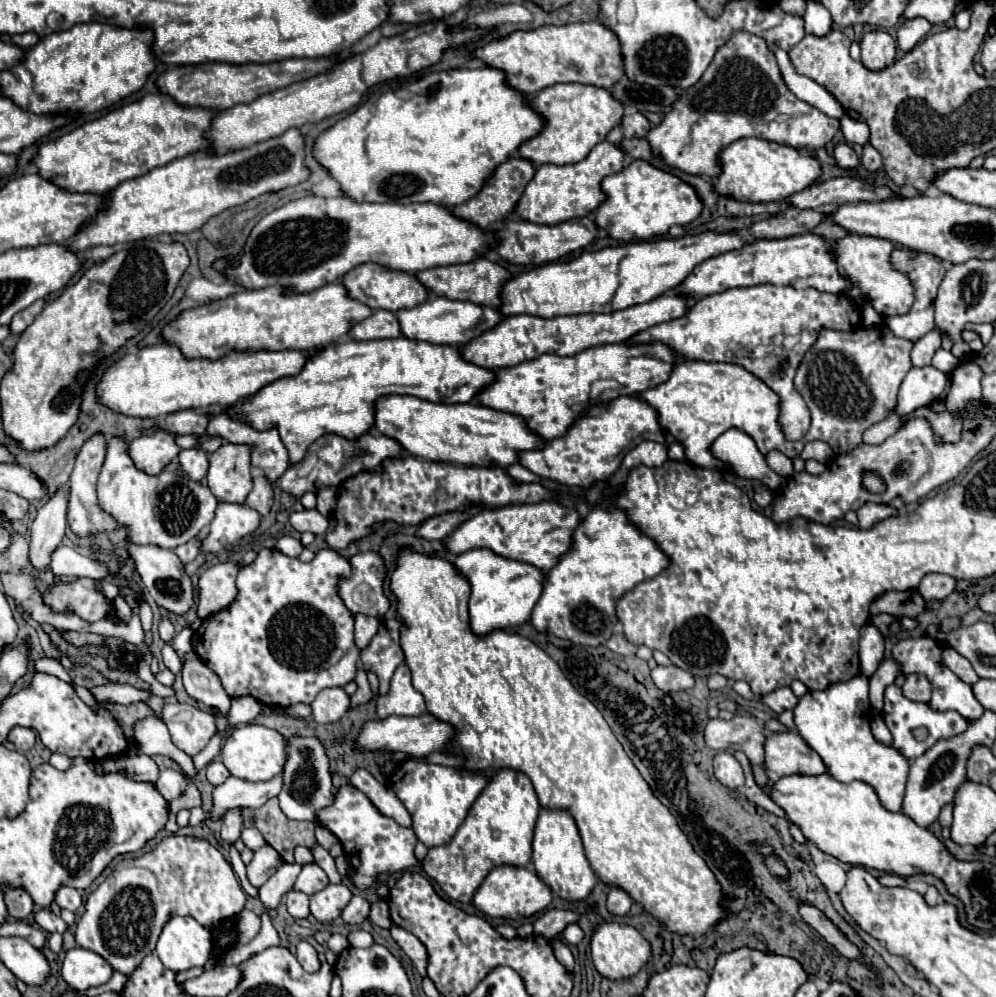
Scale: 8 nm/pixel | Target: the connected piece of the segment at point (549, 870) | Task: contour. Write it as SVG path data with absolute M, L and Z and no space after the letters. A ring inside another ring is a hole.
M543 807L539 811L535 835L533 835L533 865L535 865L535 871L541 877L541 881L545 885L549 885L551 891L565 901L585 899L597 883L597 875L591 869L591 865L583 853L583 843L581 843L577 823L567 809Z

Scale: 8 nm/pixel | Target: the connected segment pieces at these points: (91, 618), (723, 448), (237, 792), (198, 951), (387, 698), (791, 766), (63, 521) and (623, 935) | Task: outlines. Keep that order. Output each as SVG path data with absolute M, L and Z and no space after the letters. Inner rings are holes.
M57 579L41 597L53 613L75 613L89 623L107 619L113 613L113 603L97 589L93 579L75 579L67 583Z
M729 429L713 443L713 455L717 459L729 463L739 477L745 479L759 479L763 481L771 491L779 491L785 487L787 479L771 471L763 459L763 455L757 451L753 439L745 435L743 431Z
M283 773L275 775L269 781L245 781L239 777L229 777L223 785L215 787L213 791L213 809L205 811L202 807L191 809L191 819L189 825L197 825L207 817L219 819L225 815L227 809L235 807L261 807L269 799L277 797L283 787Z
M171 917L157 941L155 953L171 971L203 967L213 947L213 935L193 917Z
M401 663L391 679L387 695L377 697L377 717L387 719L391 715L423 715L427 711L425 699L411 685L411 671Z
M795 731L775 733L767 737L765 765L779 777L827 773L827 765L823 763L823 759Z
M67 485L57 487L55 495L37 511L31 523L29 559L37 571L49 567L49 553L61 543L67 527Z
M601 923L595 933L591 935L591 959L593 959L593 965L595 969L611 979L611 981L617 981L617 979L627 979L627 977L633 977L651 957L651 947L649 943L641 937L641 933L629 925L621 925L621 923Z

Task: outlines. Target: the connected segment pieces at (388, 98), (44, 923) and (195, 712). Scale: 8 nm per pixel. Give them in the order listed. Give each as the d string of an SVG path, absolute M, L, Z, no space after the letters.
M481 67L481 69L455 69L455 71L433 71L433 73L425 73L417 79L409 79L405 83L399 85L399 89L389 89L387 93L383 93L377 99L375 109L369 107L369 103L361 105L357 111L353 111L351 115L347 115L345 119L337 121L331 129L323 131L315 143L315 157L317 161L329 169L329 173L333 175L333 179L337 179L341 183L341 189L345 191L347 197L357 199L357 201L375 201L375 203L387 203L387 201L395 201L395 203L439 203L445 207L455 207L461 205L465 201L469 201L473 195L477 195L481 191L481 187L487 183L487 179L493 175L493 171L505 163L513 153L517 153L517 149L521 147L521 143L533 139L535 135L541 133L541 129L545 127L545 119L525 101L525 95L521 91L517 91L515 87L511 87L507 83L507 73L495 67Z
M39 909L39 911L35 911L33 913L33 919L35 919L35 923L41 927L41 929L45 929L45 931L49 931L49 933L63 933L65 929L67 929L67 923L61 919L61 917L57 917L51 909Z
M167 703L161 719L169 727L173 743L187 755L197 755L217 733L211 713L185 703Z

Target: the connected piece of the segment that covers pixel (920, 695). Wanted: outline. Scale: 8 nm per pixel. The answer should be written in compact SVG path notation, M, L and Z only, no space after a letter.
M909 673L905 675L905 683L903 683L903 695L911 701L923 701L923 703L929 703L931 699L931 691L933 691L933 685L929 683L929 679L925 675L919 675L919 673Z

